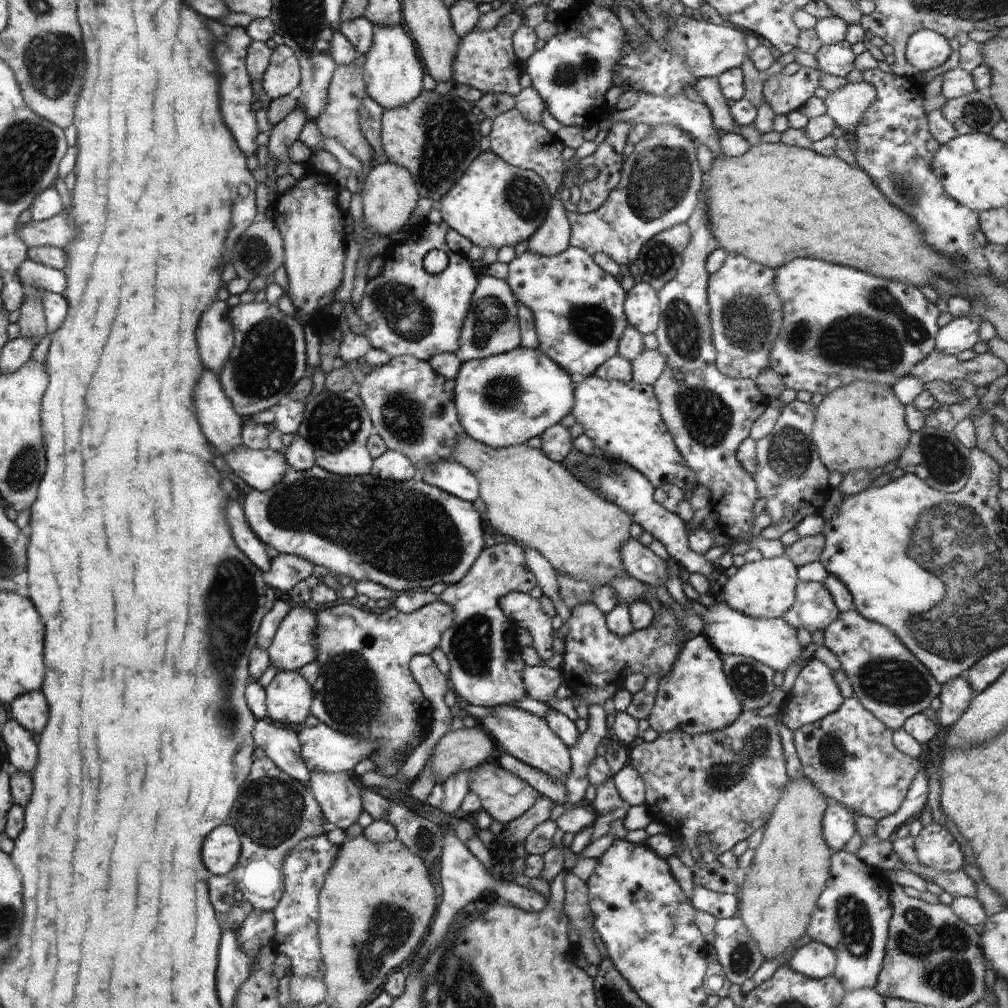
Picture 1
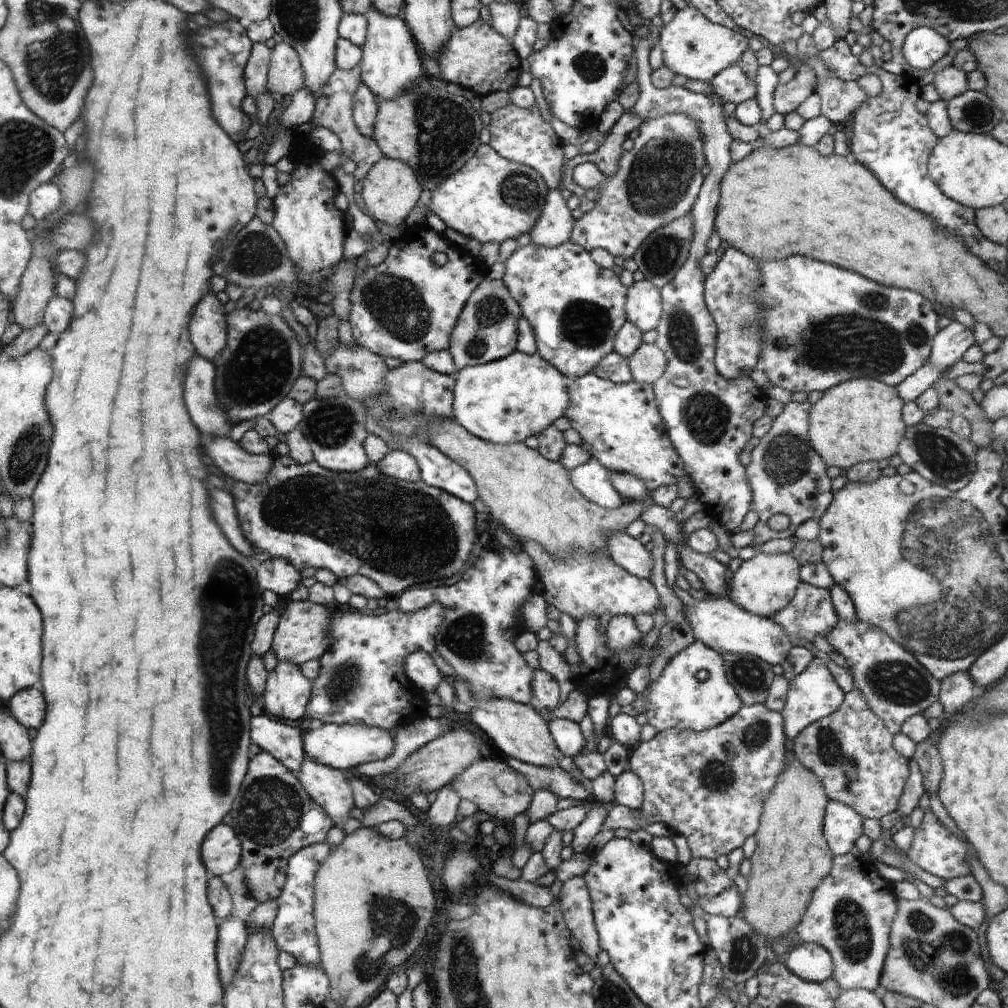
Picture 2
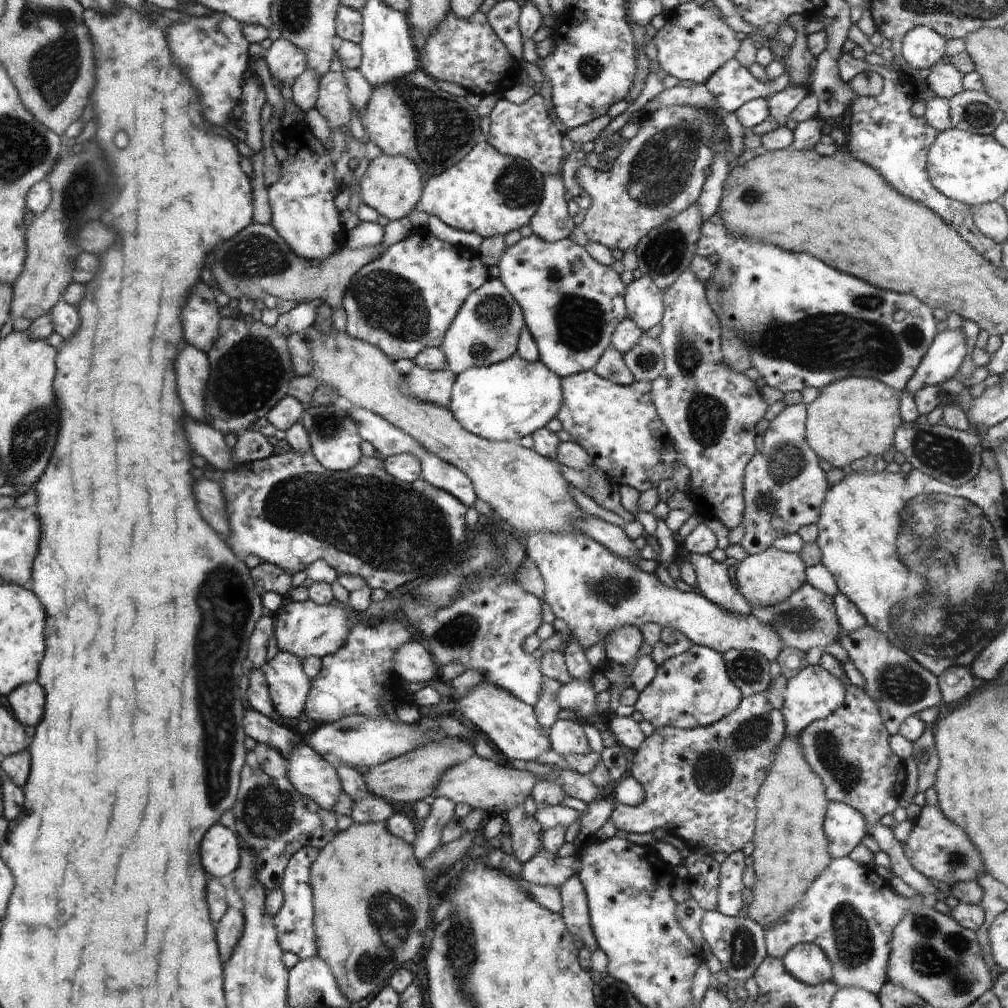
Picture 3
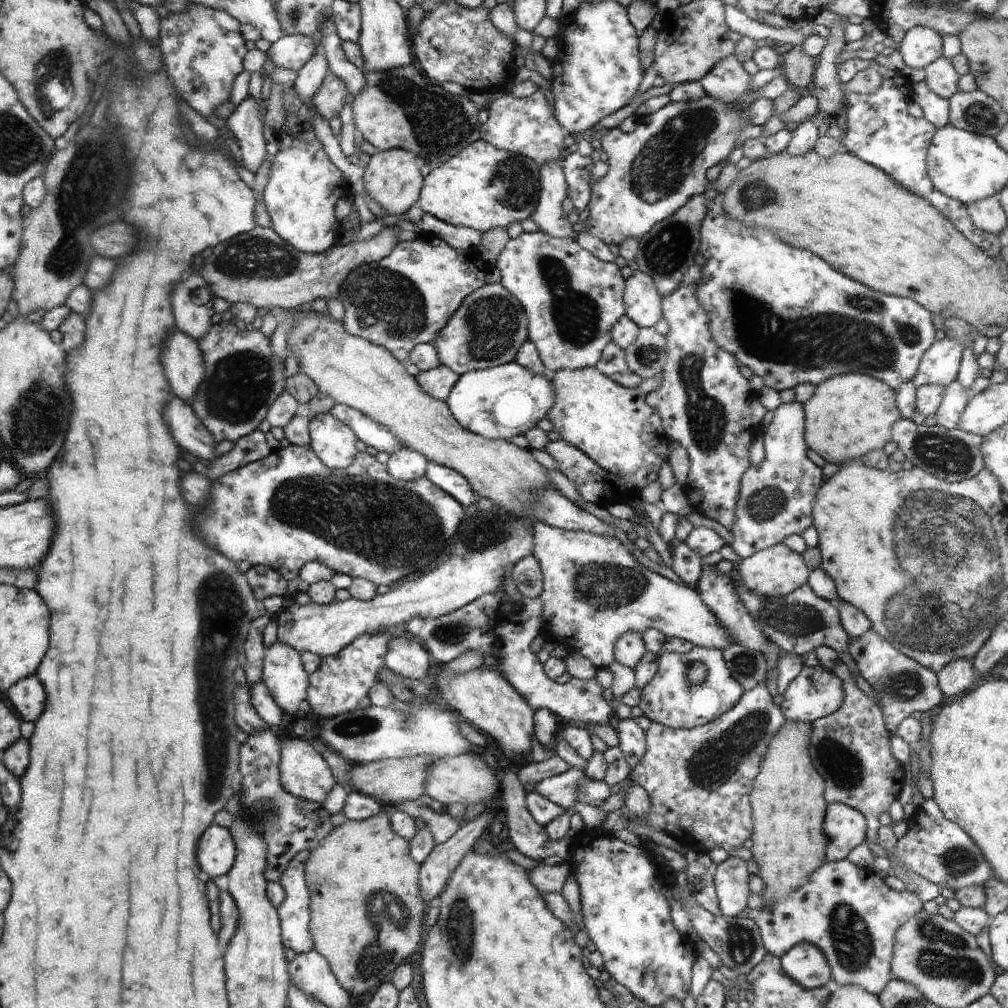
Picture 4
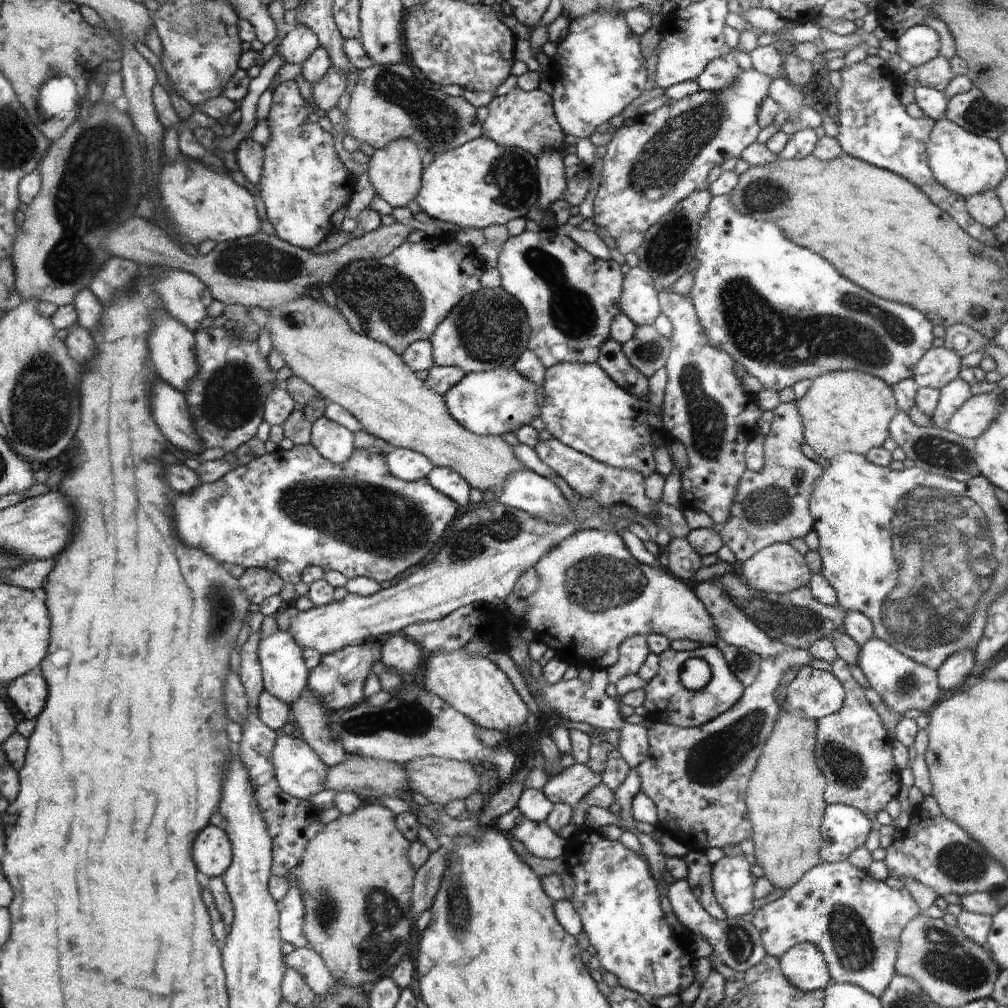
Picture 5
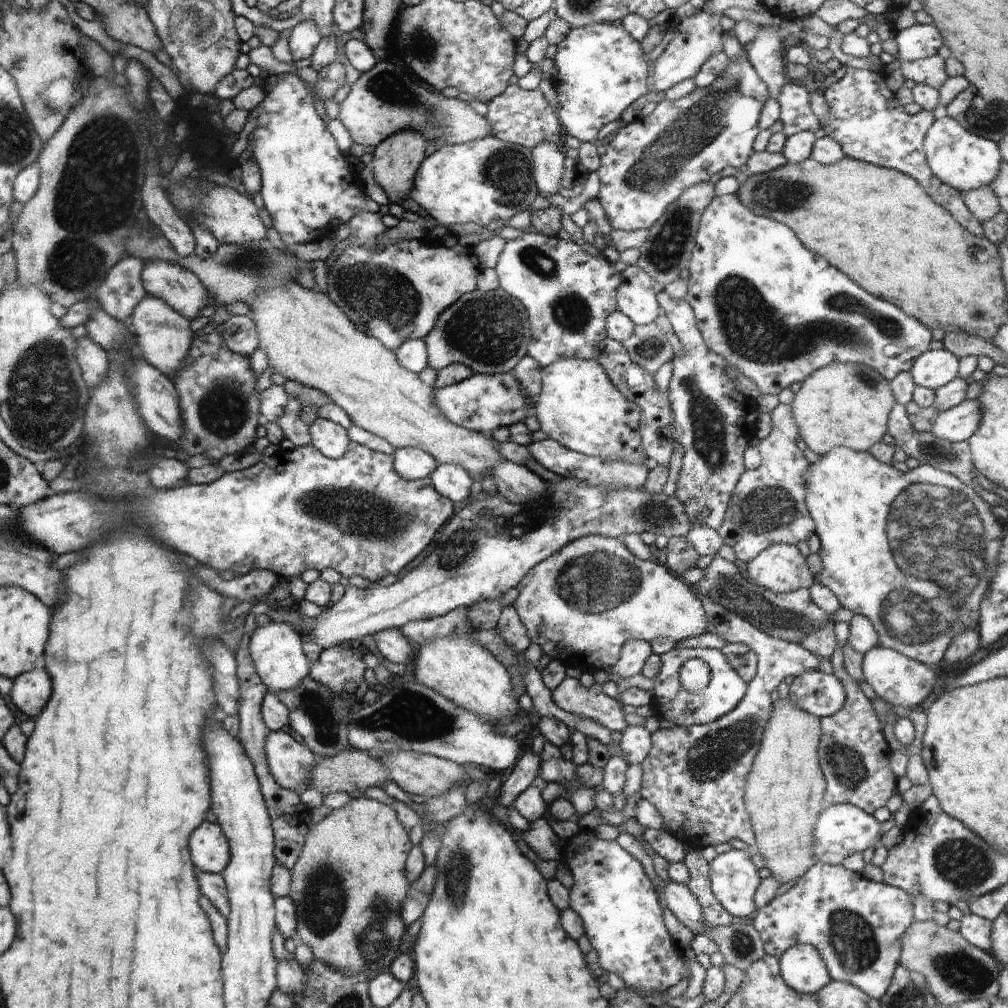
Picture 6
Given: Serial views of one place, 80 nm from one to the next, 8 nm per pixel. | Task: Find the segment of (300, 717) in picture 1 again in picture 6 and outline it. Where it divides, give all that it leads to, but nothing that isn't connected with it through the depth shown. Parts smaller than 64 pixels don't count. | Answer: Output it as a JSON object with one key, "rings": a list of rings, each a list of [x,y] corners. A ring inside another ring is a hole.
{"rings":[[[272,620],[267,626],[258,627],[249,638],[249,651],[256,665],[258,676],[270,692],[292,691],[309,676],[312,667],[306,652],[302,652],[303,648],[300,634],[296,634],[296,629],[292,625],[275,623]]]}

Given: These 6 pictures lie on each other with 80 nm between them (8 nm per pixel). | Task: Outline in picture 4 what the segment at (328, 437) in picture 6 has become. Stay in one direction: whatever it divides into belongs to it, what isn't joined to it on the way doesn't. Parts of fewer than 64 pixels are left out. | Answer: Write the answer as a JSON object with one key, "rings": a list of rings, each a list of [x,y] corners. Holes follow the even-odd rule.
{"rings":[[[325,412],[309,420],[309,447],[317,453],[322,462],[331,469],[349,467],[357,456],[357,435],[338,417]]]}

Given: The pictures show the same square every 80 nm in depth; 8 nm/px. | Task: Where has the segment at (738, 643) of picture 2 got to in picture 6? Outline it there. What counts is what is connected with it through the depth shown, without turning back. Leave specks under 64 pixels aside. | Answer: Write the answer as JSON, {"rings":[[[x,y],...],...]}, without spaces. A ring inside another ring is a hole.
{"rings":[[[585,536],[570,541],[564,548],[554,552],[542,562],[539,562],[526,576],[521,580],[521,591],[518,598],[513,602],[513,606],[520,617],[520,620],[527,628],[528,636],[534,644],[538,644],[540,648],[550,656],[551,660],[558,660],[566,668],[576,668],[582,670],[583,673],[600,672],[603,666],[614,666],[619,659],[622,645],[629,640],[644,639],[650,642],[658,637],[666,637],[673,640],[675,643],[687,638],[699,637],[707,632],[707,616],[703,610],[702,603],[696,595],[696,592],[690,590],[689,586],[684,583],[681,577],[672,574],[664,564],[661,564],[656,559],[652,561],[643,561],[636,558],[624,545],[623,541],[615,538],[603,536]]]}

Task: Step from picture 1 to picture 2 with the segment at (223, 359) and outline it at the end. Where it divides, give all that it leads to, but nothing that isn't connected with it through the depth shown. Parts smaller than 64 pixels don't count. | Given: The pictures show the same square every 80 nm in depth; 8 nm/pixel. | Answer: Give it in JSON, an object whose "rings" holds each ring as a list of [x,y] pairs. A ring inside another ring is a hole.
{"rings":[[[208,294],[206,300],[198,304],[198,312],[194,312],[194,320],[190,322],[190,340],[194,340],[198,354],[210,362],[221,355],[229,340],[228,313],[224,306]]]}

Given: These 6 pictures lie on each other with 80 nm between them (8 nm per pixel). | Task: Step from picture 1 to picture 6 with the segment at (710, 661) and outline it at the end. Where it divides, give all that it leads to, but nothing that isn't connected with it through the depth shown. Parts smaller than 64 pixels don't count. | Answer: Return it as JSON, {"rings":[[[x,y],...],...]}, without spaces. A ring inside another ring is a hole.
{"rings":[[[674,647],[671,651],[660,655],[661,665],[658,674],[653,678],[654,688],[651,689],[651,704],[655,711],[672,724],[681,727],[692,727],[694,725],[705,725],[728,714],[736,708],[744,698],[747,691],[747,682],[728,664],[727,658],[718,649],[705,648],[683,648]],[[699,658],[708,665],[711,679],[704,693],[692,694],[680,685],[679,672],[682,665],[690,659]]]}

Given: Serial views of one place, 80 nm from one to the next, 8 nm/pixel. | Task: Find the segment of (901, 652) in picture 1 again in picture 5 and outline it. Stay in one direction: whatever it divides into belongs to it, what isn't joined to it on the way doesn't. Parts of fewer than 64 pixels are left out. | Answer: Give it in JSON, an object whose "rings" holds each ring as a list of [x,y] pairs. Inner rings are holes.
{"rings":[[[876,636],[860,647],[857,665],[887,708],[901,717],[906,710],[912,709],[927,713],[934,704],[940,702],[941,688],[937,681],[937,671],[914,662],[897,648]]]}

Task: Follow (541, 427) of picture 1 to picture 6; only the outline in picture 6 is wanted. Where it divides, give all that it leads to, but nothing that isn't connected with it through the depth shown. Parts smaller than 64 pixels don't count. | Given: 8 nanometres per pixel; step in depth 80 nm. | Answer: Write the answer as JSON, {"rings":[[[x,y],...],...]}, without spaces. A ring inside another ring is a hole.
{"rings":[[[511,372],[491,375],[472,373],[458,384],[434,390],[435,403],[451,423],[478,433],[491,434],[502,426],[524,423],[525,419],[534,413],[534,406],[529,406],[527,394]]]}

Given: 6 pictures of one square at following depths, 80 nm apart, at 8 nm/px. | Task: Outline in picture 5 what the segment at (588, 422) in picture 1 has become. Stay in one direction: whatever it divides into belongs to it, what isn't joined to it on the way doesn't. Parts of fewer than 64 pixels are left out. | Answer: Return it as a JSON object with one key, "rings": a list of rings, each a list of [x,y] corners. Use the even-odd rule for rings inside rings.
{"rings":[[[597,363],[555,364],[545,369],[542,382],[545,399],[539,417],[546,424],[546,430],[562,444],[608,466],[639,472],[646,480],[657,472],[657,441],[662,438],[667,442],[661,416],[667,370],[658,369],[649,380],[652,391],[648,397],[637,397],[618,386]]]}

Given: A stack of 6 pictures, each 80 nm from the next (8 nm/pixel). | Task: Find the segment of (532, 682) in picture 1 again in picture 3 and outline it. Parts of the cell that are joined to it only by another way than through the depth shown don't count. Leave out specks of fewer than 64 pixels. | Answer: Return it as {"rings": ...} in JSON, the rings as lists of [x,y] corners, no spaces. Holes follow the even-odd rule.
{"rings":[[[544,677],[541,680],[541,691],[538,702],[533,706],[537,721],[541,727],[548,733],[550,727],[558,720],[558,712],[561,710],[559,705],[558,693],[561,682],[552,680],[550,677]]]}

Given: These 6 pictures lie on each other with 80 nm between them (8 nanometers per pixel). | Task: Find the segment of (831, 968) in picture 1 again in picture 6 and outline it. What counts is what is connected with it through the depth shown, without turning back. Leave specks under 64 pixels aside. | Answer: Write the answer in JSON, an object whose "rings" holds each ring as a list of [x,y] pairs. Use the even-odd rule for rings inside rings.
{"rings":[[[809,944],[788,948],[779,957],[779,969],[785,983],[799,993],[816,995],[831,981],[820,953]]]}

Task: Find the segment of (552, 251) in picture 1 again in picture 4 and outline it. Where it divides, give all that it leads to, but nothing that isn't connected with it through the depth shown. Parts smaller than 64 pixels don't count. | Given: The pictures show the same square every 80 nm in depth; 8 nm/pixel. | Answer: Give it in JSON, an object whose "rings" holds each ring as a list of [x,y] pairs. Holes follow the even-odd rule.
{"rings":[[[560,162],[543,164],[539,167],[539,177],[541,195],[530,218],[542,232],[550,236],[570,237],[574,233],[572,224],[562,211],[562,201],[568,194],[563,166]]]}

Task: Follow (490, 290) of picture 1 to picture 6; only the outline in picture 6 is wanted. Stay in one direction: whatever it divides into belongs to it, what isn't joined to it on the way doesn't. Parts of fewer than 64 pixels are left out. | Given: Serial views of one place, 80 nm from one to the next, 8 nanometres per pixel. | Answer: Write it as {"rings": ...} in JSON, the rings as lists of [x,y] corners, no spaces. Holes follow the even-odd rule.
{"rings":[[[498,287],[488,292],[478,289],[463,294],[452,306],[439,317],[434,328],[423,338],[427,346],[429,366],[440,370],[452,363],[467,366],[473,373],[510,373],[516,366],[514,345],[526,348],[531,341],[531,324],[525,306],[511,294]]]}

